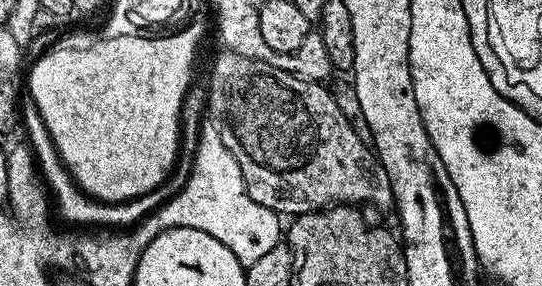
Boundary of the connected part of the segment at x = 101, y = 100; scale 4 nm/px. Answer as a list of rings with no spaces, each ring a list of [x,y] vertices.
[[[197,30],[186,32],[174,40],[109,40],[92,46],[82,48],[65,48],[60,50],[57,46],[51,47],[51,52],[46,52],[30,68],[30,83],[28,89],[35,99],[36,109],[40,118],[47,127],[48,134],[55,144],[55,150],[63,162],[63,166],[70,172],[71,178],[87,196],[108,204],[118,204],[122,201],[134,200],[138,196],[146,195],[161,182],[170,176],[178,159],[180,122],[182,118],[182,103],[185,94],[192,85],[190,75],[194,72],[194,51],[203,39]]]

